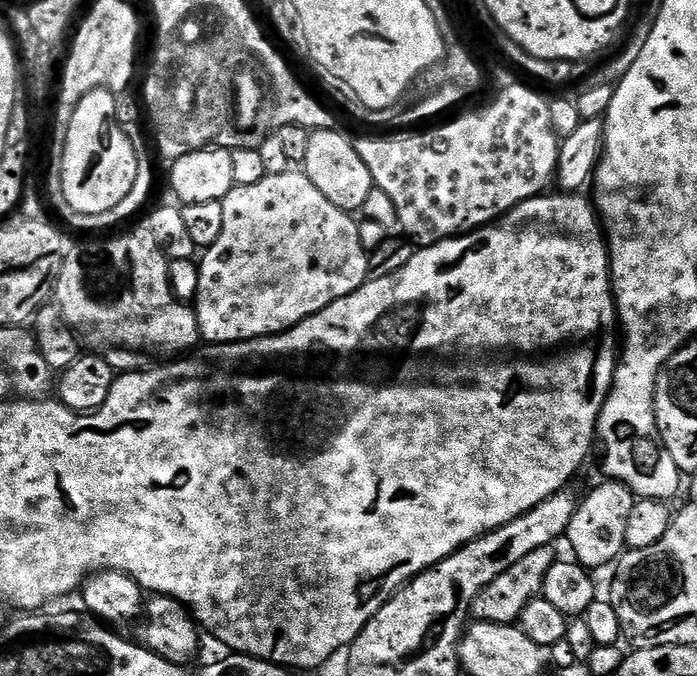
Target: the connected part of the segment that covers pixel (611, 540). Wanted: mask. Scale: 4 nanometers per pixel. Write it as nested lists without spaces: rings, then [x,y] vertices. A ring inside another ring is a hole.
[[[605,479],[604,484],[600,484],[588,497],[581,499],[574,510],[574,518],[570,518],[570,526],[566,533],[566,541],[572,547],[575,563],[581,564],[582,567],[589,570],[604,568],[615,565],[620,557],[624,555],[628,548],[626,542],[626,526],[630,522],[630,510],[634,510],[637,497],[632,495],[632,491],[624,484],[619,484],[617,480]]]

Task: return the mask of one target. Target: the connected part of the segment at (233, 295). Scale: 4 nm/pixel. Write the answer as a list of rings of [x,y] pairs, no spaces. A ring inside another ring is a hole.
[[[303,171],[266,175],[254,186],[237,184],[224,195],[223,201],[222,235],[199,257],[200,277],[194,301],[201,337],[209,345],[277,336],[318,314],[330,302],[346,298],[346,294],[358,290],[369,279],[368,253],[358,242],[357,217],[334,206]]]

